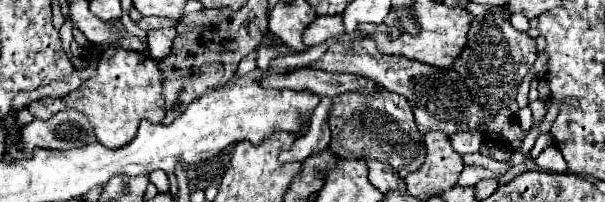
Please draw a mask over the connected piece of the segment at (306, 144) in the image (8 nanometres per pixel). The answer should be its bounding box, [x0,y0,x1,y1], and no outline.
[280,95,332,161]

